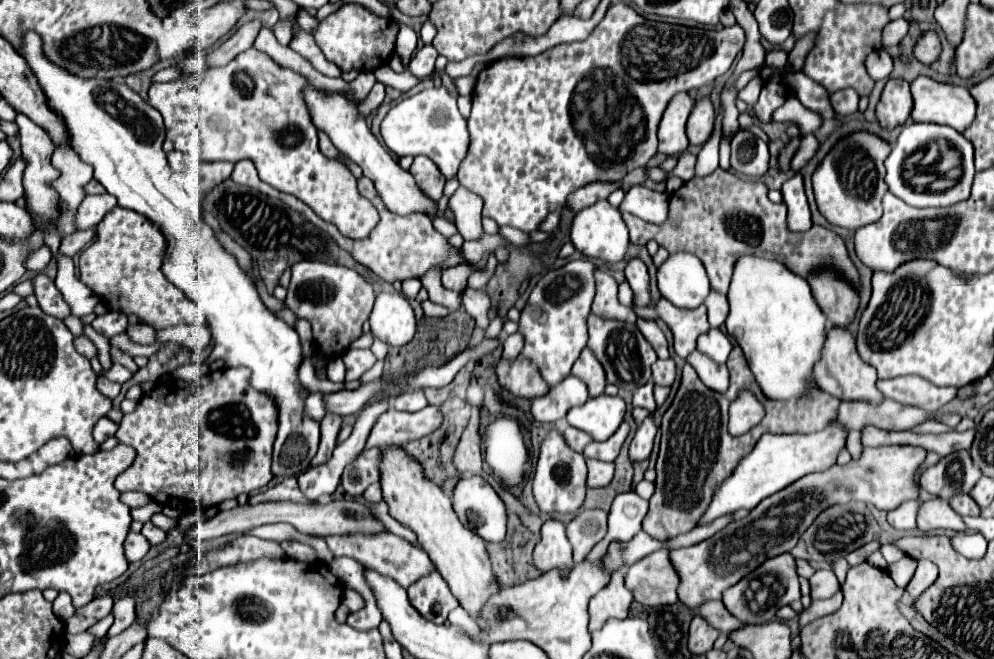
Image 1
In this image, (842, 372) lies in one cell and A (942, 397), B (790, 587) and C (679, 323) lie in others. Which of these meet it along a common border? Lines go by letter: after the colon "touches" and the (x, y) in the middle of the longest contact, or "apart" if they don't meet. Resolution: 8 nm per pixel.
A: touches (879, 389)
B: apart
C: apart

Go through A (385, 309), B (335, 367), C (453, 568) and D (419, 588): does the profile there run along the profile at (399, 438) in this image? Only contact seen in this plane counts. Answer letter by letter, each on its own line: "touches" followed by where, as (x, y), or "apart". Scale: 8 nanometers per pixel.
A: apart
B: apart
C: touches (393, 446)
D: apart

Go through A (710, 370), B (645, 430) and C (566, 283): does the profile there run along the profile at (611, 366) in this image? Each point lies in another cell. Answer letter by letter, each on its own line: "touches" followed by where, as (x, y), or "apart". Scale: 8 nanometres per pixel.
A: apart
B: apart
C: touches (587, 329)

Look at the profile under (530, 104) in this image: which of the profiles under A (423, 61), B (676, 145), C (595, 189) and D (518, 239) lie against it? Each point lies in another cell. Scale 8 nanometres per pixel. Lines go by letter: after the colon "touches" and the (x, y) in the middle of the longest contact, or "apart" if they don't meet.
A: apart
B: touches (662, 116)
C: touches (589, 183)
D: touches (515, 228)

